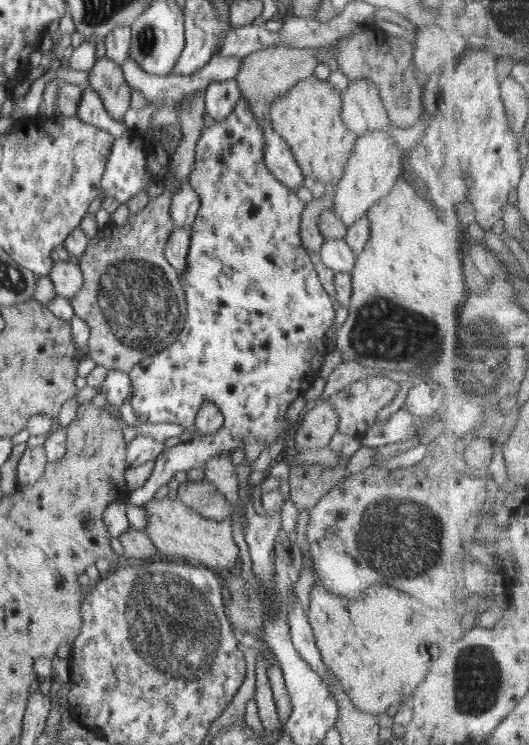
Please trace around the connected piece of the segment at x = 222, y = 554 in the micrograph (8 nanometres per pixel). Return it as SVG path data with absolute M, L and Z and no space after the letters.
M165 497L162 500L152 499L145 506L148 522L145 531L158 552L176 558L199 560L206 566L230 568L239 566L240 557L236 542L232 538L233 522L230 518L212 520L196 513L180 500Z

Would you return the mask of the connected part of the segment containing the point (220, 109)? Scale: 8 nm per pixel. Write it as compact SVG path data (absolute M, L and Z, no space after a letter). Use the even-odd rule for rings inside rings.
M235 79L210 83L204 89L205 110L210 115L211 124L225 120L235 109L242 94Z

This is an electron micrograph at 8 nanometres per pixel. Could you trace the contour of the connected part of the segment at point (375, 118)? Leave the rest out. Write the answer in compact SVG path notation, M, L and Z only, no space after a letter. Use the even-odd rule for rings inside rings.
M365 76L349 82L348 88L341 92L341 101L342 120L358 136L369 129L391 130L394 127L377 86Z

